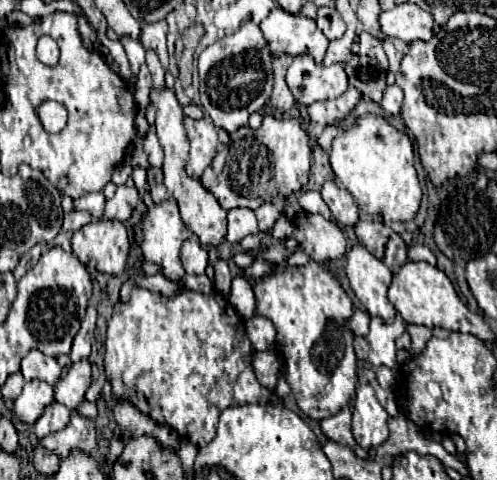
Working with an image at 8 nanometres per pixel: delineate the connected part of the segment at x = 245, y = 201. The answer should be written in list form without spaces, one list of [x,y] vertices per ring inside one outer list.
[[[268,114],[264,116],[264,122],[258,130],[244,126],[230,134],[230,148],[232,146],[238,170],[234,172],[234,164],[222,164],[222,160],[218,166],[216,156],[212,166],[206,170],[206,176],[200,178],[202,186],[212,192],[214,198],[218,198],[224,210],[240,206],[256,210],[266,202],[274,202],[276,198],[286,198],[300,192],[300,188],[308,182],[312,148],[306,130],[296,118],[276,118]]]

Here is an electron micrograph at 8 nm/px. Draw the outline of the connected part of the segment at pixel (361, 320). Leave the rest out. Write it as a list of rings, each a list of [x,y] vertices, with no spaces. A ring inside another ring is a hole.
[[[356,310],[354,316],[352,316],[350,322],[348,322],[350,330],[352,330],[356,336],[366,336],[366,334],[368,334],[368,324],[370,324],[370,316],[368,316],[368,312],[364,312],[364,310]]]

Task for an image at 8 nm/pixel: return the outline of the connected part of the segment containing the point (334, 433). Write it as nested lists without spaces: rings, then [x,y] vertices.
[[[346,406],[346,408],[340,410],[338,414],[322,420],[320,426],[322,426],[322,432],[324,432],[330,440],[334,440],[334,442],[338,442],[338,444],[346,444],[346,446],[350,446],[360,458],[366,458],[368,452],[364,452],[364,450],[354,442],[354,438],[352,438],[350,420],[352,420],[352,412],[350,412],[350,408]]]

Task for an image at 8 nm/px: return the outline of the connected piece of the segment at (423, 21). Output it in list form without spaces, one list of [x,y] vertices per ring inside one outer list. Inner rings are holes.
[[[398,4],[392,10],[380,14],[382,32],[390,38],[400,38],[404,42],[424,40],[434,36],[434,18],[416,4]]]

